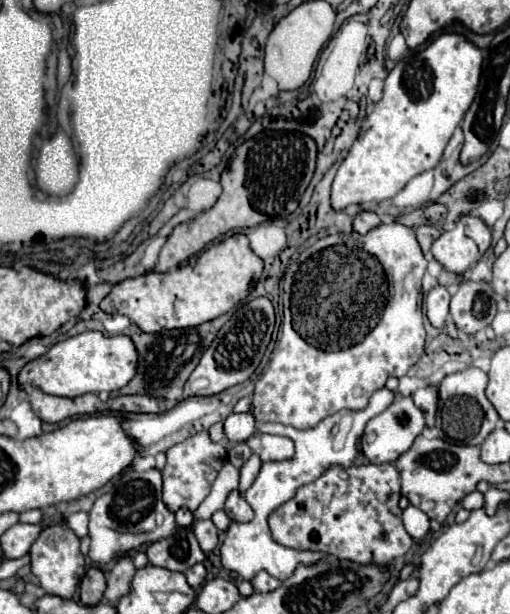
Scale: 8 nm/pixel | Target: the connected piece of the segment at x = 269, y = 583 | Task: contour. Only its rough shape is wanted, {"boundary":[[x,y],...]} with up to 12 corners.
{"boundary":[[262,570],[252,580],[256,592],[272,592],[280,586]]}

